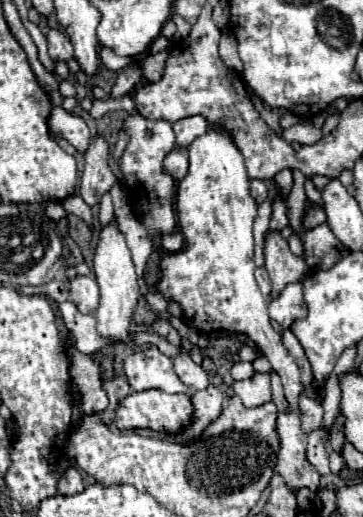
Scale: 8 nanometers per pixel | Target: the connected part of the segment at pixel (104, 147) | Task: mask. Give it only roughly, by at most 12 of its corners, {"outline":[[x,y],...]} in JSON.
{"outline":[[96,136],[86,150],[80,196],[96,206],[116,176],[108,144]]}

